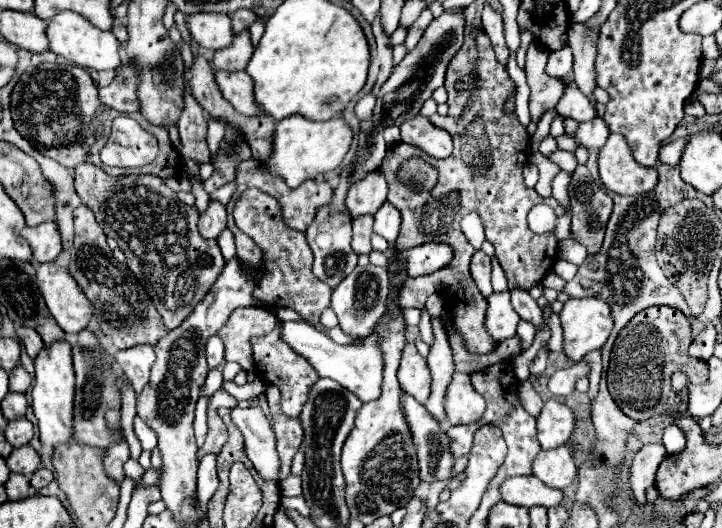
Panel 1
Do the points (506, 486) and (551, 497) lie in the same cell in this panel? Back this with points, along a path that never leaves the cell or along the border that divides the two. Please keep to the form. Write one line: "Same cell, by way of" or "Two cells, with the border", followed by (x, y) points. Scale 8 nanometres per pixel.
Same cell, by way of (528, 495)

